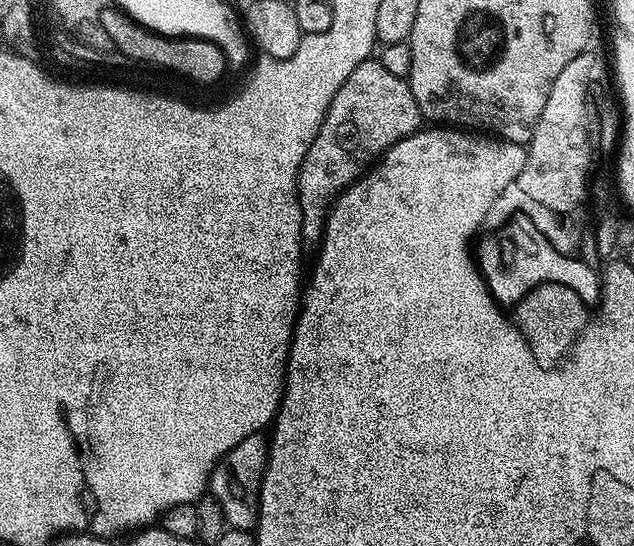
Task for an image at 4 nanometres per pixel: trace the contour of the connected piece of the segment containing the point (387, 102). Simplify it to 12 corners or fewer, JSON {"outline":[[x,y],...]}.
{"outline":[[376,58],[334,94],[300,167],[303,243],[336,197],[421,127]]}

